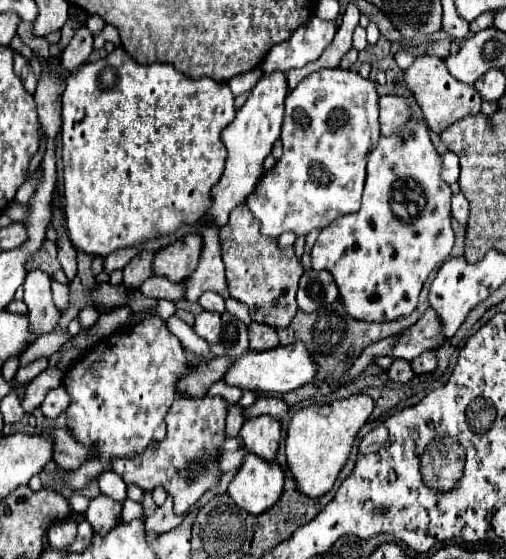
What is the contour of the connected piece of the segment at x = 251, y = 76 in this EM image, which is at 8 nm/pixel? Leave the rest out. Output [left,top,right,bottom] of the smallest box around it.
[228,69,262,95]

